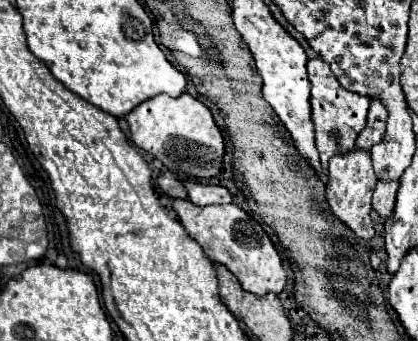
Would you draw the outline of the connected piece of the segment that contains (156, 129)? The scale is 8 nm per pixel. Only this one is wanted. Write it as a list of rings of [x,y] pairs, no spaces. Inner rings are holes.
[[[188,93],[176,99],[170,95],[146,99],[140,103],[140,107],[136,107],[136,111],[130,111],[126,121],[130,125],[134,145],[160,159],[168,171],[182,179],[210,179],[216,177],[224,167],[224,135],[210,109]]]

